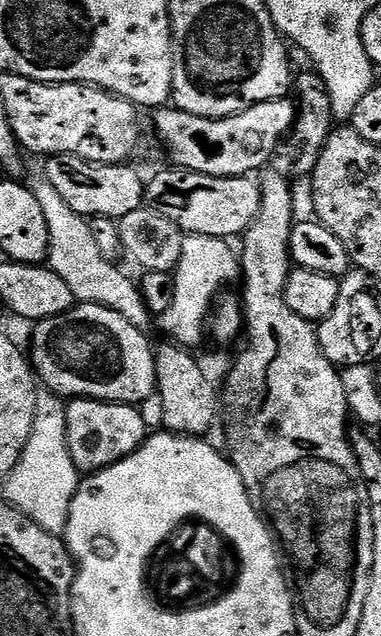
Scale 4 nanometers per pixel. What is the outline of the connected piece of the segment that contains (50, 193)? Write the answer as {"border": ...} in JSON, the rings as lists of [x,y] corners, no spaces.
{"border":[[[27,154],[23,161],[24,172],[22,174],[24,184],[37,199],[39,206],[42,207],[42,213],[46,217],[48,231],[48,256],[46,258],[47,266],[55,271],[66,287],[70,288],[70,293],[74,295],[77,302],[81,304],[105,305],[108,309],[116,311],[139,329],[147,330],[149,328],[151,314],[145,307],[144,300],[137,290],[134,290],[134,283],[120,269],[115,262],[108,261],[100,251],[97,243],[94,241],[93,232],[90,231],[88,221],[78,216],[72,208],[62,199],[58,191],[51,186],[50,177],[46,173],[45,160],[37,154]]]}

